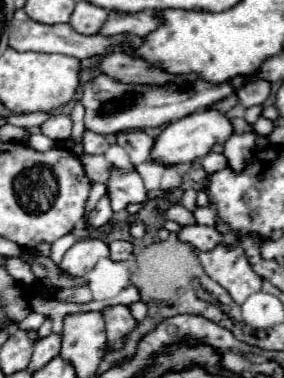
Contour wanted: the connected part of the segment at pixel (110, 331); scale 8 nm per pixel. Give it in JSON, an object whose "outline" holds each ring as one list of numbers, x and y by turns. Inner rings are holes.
{"outline":[[108,306,102,310,102,316,106,320,108,346,120,348,124,336,136,326,136,320,132,318,128,306]]}

